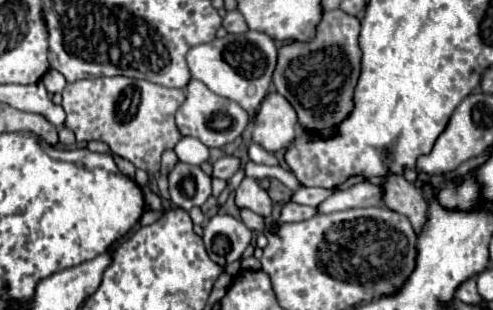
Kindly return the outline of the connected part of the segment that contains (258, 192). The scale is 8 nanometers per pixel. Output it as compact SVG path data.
M244 177L244 181L236 189L236 205L238 207L248 207L262 217L272 215L272 201L270 201L268 193L252 177Z

